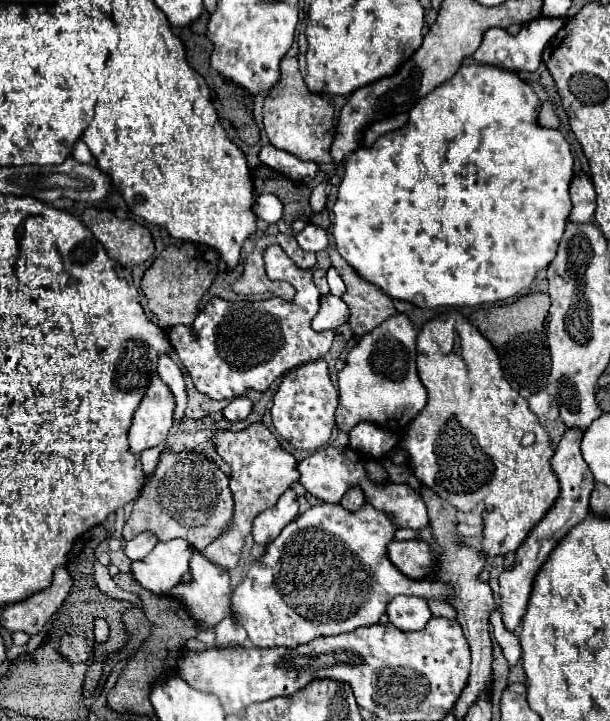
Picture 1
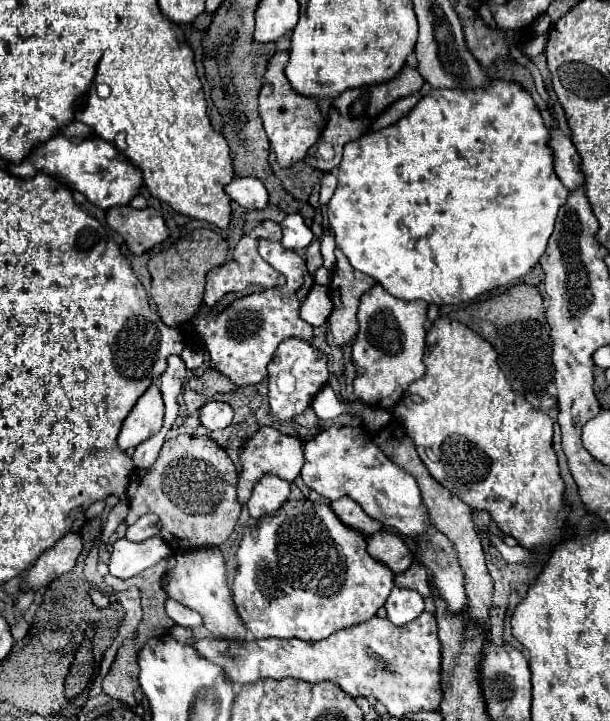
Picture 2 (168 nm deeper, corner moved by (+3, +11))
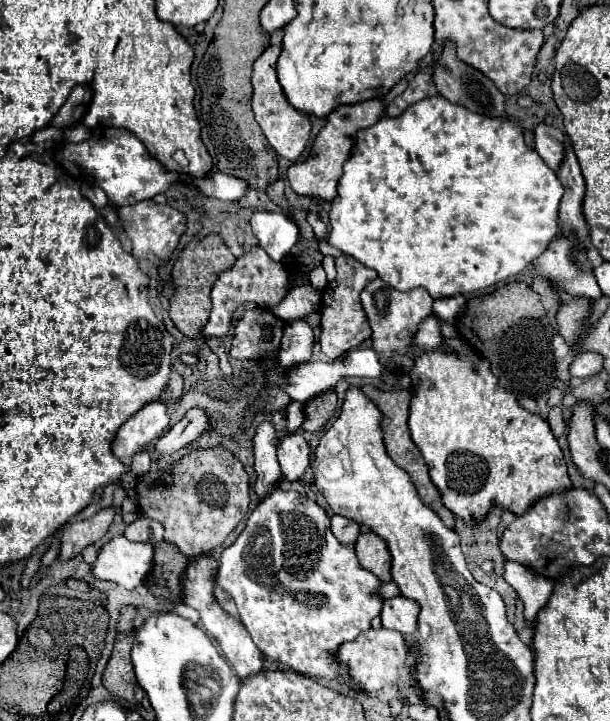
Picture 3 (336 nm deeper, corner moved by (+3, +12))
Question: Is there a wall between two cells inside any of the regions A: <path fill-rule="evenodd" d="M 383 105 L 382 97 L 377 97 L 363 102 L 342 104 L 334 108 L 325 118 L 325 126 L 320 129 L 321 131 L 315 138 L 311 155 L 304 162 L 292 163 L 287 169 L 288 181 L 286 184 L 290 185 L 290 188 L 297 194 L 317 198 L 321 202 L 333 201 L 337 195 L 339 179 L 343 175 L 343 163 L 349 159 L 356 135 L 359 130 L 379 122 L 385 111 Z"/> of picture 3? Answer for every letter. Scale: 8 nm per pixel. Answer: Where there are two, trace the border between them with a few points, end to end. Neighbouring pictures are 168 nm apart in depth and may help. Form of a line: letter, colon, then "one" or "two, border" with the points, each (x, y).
A: one

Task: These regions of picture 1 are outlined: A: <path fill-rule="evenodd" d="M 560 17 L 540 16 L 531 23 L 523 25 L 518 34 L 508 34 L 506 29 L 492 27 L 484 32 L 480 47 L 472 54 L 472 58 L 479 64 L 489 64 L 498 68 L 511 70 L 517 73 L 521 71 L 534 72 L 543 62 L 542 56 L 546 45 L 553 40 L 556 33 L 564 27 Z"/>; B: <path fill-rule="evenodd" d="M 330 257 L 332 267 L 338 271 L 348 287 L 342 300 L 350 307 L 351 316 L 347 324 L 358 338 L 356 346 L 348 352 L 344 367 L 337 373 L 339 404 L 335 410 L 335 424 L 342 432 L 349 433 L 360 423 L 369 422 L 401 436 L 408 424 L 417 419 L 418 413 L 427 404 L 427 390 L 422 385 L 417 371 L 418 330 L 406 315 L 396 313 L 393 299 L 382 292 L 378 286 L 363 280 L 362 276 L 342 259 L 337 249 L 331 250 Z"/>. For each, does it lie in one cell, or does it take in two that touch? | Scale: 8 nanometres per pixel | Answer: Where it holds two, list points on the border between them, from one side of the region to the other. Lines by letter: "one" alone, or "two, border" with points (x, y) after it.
A: one
B: two, border (397, 313), (366, 333), (363, 333), (358, 338)

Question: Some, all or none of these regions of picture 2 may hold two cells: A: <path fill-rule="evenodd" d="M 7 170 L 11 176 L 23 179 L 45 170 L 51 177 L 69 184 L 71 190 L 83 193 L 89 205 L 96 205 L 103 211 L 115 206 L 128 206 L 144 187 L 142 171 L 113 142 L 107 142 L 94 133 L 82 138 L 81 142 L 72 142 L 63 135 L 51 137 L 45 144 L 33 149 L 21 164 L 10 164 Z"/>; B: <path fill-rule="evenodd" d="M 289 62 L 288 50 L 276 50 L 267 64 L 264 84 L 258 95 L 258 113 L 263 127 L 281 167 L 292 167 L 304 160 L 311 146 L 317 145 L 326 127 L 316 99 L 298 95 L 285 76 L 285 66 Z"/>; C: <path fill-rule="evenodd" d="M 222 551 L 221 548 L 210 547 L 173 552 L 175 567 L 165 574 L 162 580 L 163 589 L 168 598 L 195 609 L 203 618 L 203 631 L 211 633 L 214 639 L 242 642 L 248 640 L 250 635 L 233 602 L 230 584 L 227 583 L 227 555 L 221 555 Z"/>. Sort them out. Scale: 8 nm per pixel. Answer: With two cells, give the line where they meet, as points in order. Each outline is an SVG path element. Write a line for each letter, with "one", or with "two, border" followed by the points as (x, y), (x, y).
A: one
B: one
C: one

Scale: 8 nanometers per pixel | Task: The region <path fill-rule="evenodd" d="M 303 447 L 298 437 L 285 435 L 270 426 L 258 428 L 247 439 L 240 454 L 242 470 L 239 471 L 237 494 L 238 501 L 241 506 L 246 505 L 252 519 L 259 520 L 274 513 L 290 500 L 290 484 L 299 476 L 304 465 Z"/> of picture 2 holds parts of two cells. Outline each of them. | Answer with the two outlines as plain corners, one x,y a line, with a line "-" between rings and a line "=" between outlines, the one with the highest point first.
270,426
258,428
255,434
247,439
245,446
241,449
242,470
239,471
237,482
238,501
240,501
241,506
246,505
256,481
264,474
273,473
292,484
301,473
304,465
303,447
304,444
296,436
285,435
=
273,473
264,474
256,481
246,503
250,517
259,520
274,513
290,500
290,483

